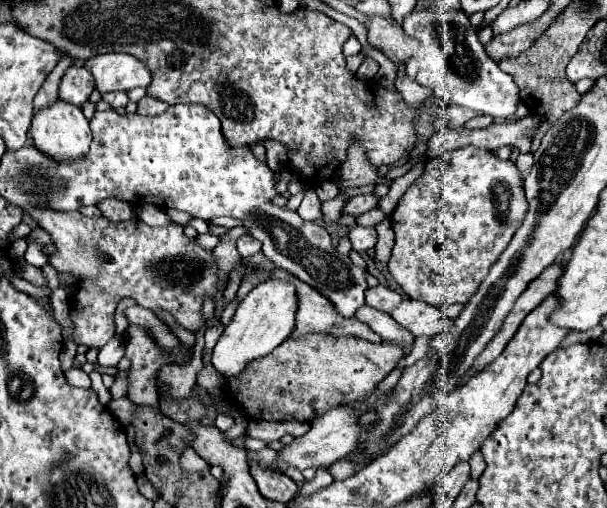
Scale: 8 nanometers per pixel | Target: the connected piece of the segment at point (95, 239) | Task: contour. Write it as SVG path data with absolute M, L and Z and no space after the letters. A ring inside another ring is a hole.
M33 210L31 216L51 234L57 246L49 264L59 272L71 272L77 280L79 290L71 298L75 344L105 346L115 336L113 314L117 302L125 296L135 298L139 306L153 312L159 308L169 310L191 332L203 324L201 304L205 294L215 296L217 292L217 266L213 252L193 244L183 234L183 226L153 228L139 218L109 222L107 218L87 218L81 212L65 214L55 210Z

